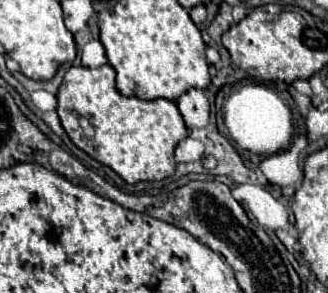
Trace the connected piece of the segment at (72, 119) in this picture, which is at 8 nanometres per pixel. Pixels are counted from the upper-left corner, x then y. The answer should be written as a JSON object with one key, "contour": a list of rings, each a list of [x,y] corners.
{"contour":[[[70,67],[58,91],[58,115],[76,147],[114,169],[126,183],[158,181],[174,175],[176,145],[188,137],[188,129],[174,101],[124,97],[114,85],[114,67]]]}

